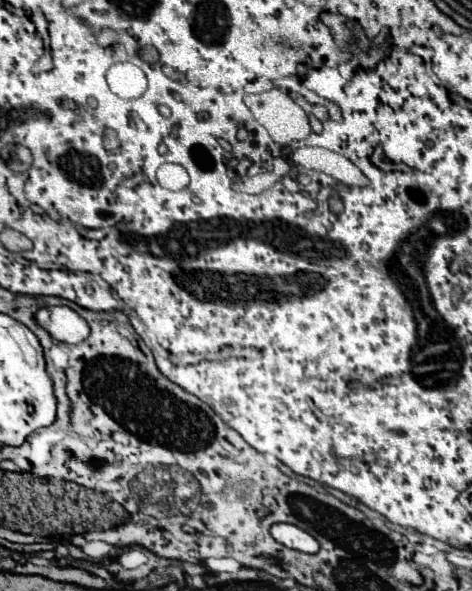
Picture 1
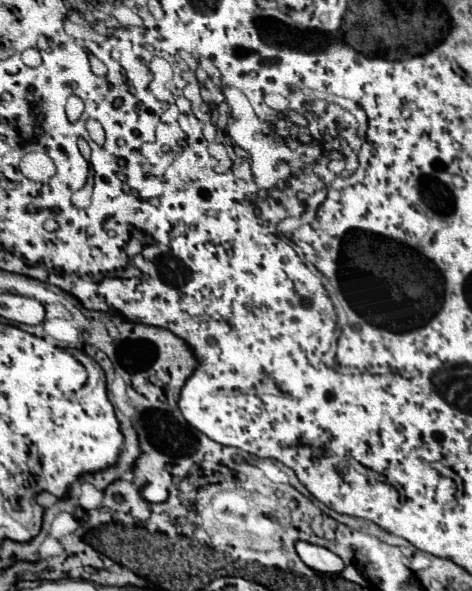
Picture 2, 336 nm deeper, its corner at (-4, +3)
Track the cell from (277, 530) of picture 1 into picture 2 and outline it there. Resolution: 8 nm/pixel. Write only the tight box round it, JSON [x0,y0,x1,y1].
[296,540,344,574]

